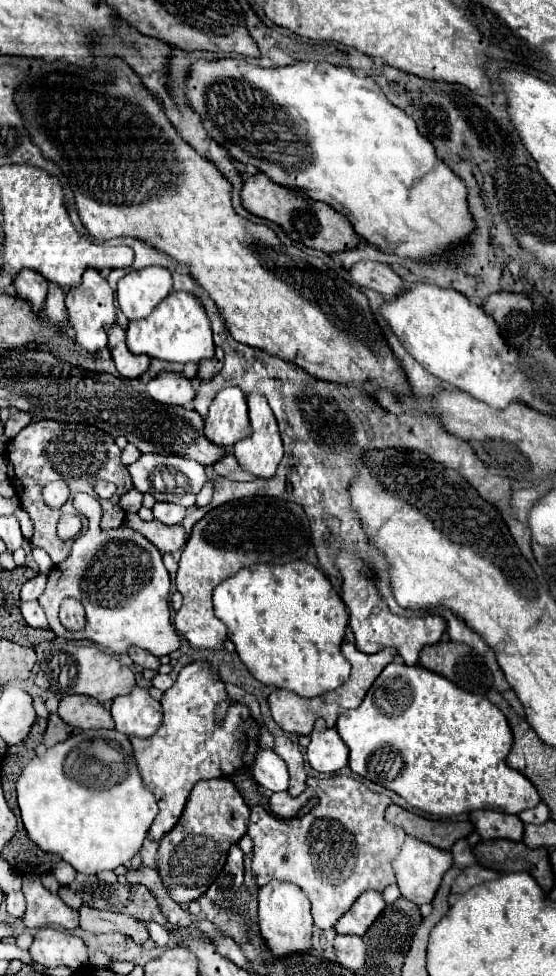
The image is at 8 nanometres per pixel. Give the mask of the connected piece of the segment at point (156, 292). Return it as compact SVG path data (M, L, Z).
M165 267L131 271L117 283L119 309L129 321L145 319L171 293L171 285L171 273Z

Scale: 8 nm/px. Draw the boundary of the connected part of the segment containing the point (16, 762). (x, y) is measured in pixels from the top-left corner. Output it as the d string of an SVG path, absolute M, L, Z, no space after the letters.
M37 717L27 739L17 747L15 745L9 747L5 753L5 759L3 759L3 791L5 791L7 805L17 815L17 819L19 819L19 807L17 807L17 797L15 797L15 781L19 777L17 771L21 771L21 767L35 755L37 745L43 741L45 729L47 729L47 719Z

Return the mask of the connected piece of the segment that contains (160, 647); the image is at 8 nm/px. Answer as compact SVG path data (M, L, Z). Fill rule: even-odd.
M89 525L87 533L73 541L69 557L51 569L47 587L37 601L57 637L73 641L87 639L115 655L127 655L129 647L141 647L161 657L181 645L181 637L169 621L169 585L169 573L159 549L141 533L125 525L109 531L103 531L99 525ZM65 597L75 597L85 607L87 623L81 633L69 633L59 623L59 603Z

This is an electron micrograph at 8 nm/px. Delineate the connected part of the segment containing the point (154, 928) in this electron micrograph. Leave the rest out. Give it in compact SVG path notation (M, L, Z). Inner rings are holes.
M149 921L147 923L147 929L149 929L149 935L153 937L153 941L155 941L155 945L167 945L169 943L169 933L167 933L167 929L163 929L159 923L155 923L155 921Z

